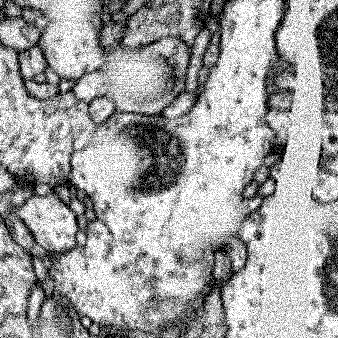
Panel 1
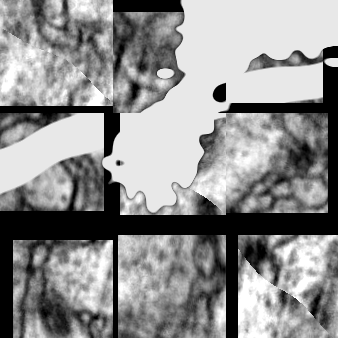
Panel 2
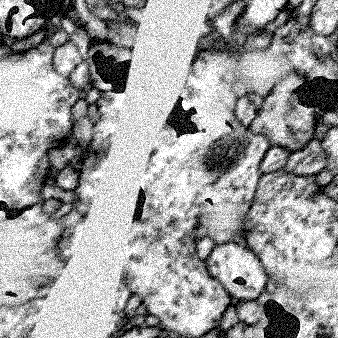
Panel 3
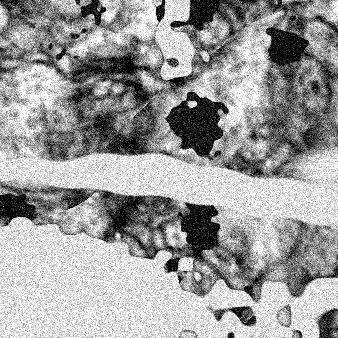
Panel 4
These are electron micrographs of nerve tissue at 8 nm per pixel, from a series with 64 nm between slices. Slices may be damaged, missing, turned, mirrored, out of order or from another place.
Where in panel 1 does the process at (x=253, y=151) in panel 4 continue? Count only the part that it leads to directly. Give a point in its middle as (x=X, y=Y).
(x=179, y=107)

